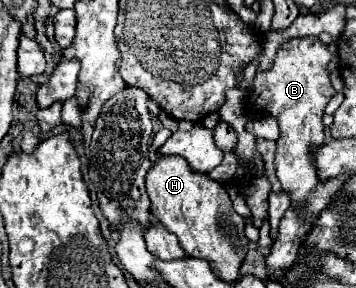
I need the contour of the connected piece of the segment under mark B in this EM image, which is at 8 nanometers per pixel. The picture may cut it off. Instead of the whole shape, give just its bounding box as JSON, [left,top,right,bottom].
[248,36,334,216]

